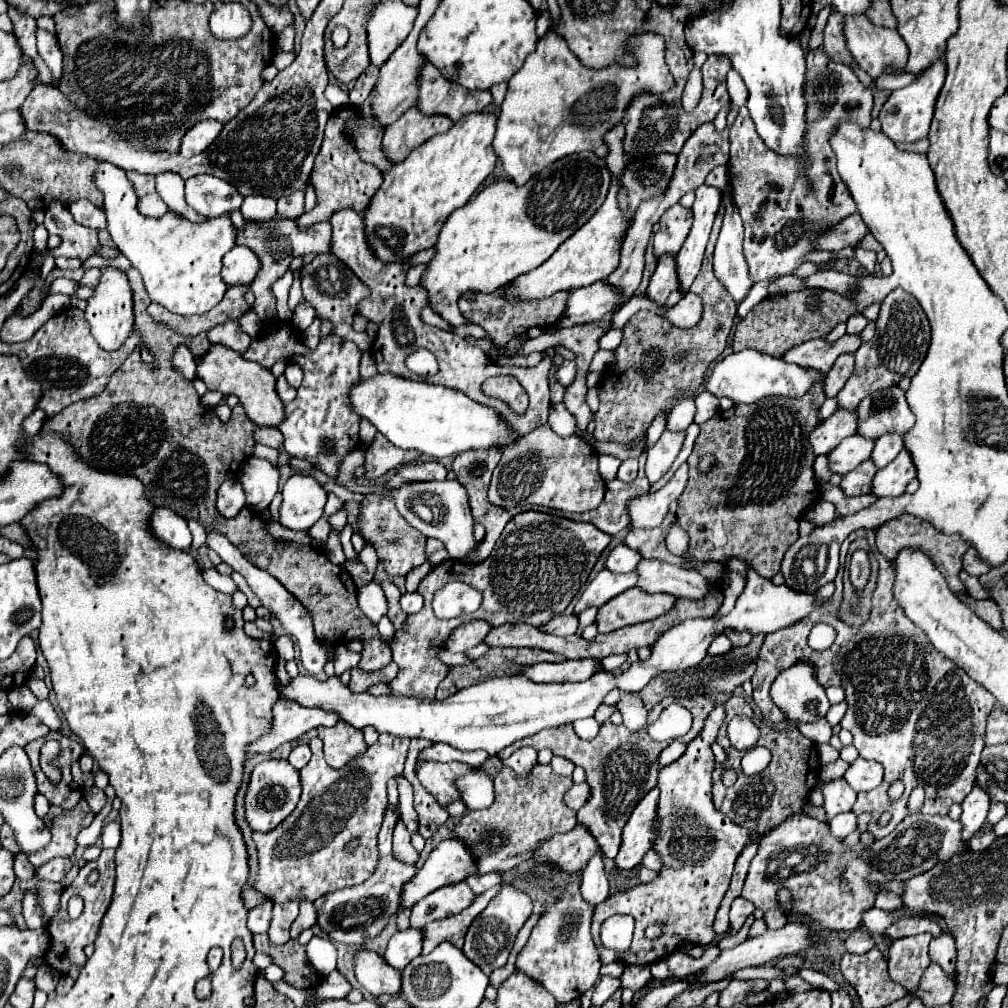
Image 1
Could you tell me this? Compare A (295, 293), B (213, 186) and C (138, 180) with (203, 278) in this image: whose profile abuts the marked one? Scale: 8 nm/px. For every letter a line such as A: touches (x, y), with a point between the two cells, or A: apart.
A: apart
B: touches (218, 216)
C: touches (131, 183)

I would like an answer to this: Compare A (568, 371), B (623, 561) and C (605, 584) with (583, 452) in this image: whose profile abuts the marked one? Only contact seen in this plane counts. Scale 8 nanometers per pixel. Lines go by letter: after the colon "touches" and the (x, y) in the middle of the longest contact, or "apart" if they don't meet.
A: apart
B: apart
C: apart

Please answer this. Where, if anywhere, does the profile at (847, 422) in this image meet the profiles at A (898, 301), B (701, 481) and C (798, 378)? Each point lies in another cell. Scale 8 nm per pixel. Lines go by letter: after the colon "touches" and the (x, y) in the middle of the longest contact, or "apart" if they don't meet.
A: touches (845, 410)
B: touches (809, 441)
C: apart

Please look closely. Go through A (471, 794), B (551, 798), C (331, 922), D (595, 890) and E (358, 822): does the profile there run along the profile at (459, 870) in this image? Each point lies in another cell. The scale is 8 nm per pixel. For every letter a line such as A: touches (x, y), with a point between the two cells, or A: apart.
A: apart
B: touches (469, 852)
C: touches (403, 887)
D: apart
E: apart

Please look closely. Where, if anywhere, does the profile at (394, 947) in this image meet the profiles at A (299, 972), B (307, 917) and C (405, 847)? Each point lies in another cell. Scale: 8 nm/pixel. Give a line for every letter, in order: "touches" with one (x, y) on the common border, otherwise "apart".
A: apart
B: apart
C: apart

